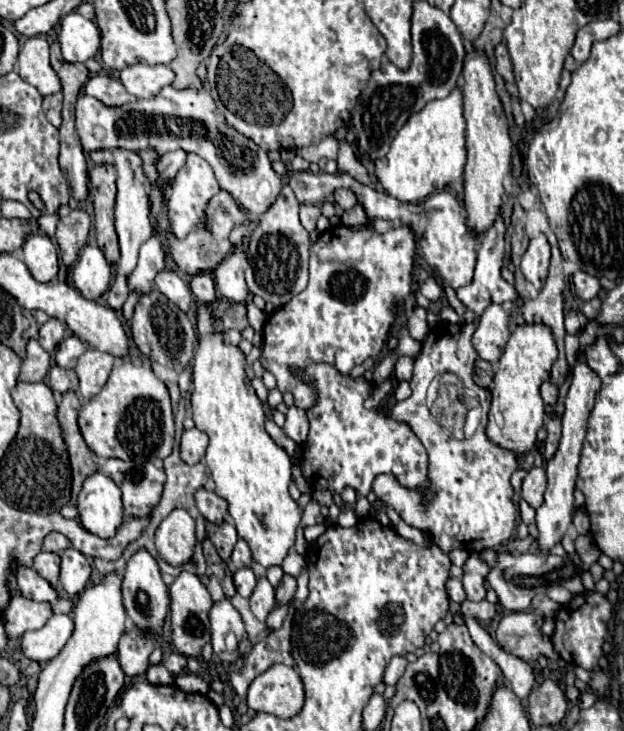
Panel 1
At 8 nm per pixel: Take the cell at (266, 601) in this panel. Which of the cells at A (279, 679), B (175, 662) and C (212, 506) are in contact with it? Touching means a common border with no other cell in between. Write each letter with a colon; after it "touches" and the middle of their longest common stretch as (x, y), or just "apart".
A: apart
B: apart
C: apart

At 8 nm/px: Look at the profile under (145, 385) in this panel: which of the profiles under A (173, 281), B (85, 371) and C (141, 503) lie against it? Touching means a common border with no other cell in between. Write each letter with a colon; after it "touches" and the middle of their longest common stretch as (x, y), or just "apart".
A: apart
B: touches (103, 385)
C: touches (129, 460)

